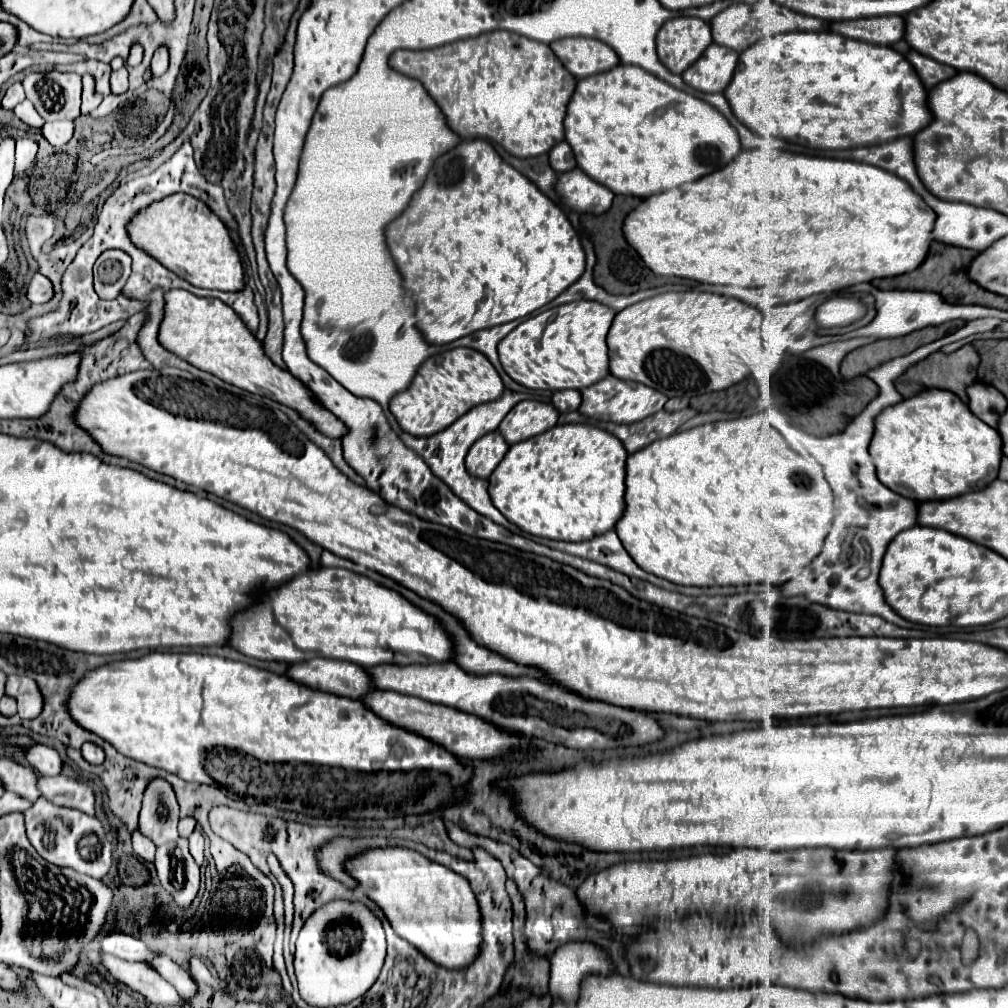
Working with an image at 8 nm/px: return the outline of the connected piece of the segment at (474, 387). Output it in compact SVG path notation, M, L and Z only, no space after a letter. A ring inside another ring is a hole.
M453 348L425 360L411 386L391 398L389 410L405 432L413 436L431 436L445 430L473 406L497 400L503 390L501 376L481 352L473 348Z

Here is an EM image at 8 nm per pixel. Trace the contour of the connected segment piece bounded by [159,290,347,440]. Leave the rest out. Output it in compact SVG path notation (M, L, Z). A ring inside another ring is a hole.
M169 290L165 304L167 306L159 328L159 342L167 350L187 360L195 368L221 378L227 384L233 384L251 394L267 396L283 406L297 410L299 414L305 414L305 420L329 438L341 440L347 434L347 426L337 420L319 400L315 400L315 394L301 380L297 380L289 370L279 368L269 362L269 358L265 358L263 344L227 304L217 298L199 298L187 290Z

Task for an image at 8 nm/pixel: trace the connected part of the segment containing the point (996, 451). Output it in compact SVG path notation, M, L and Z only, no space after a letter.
M923 390L913 398L907 398L895 406L885 408L875 418L875 434L869 446L873 464L877 468L879 480L893 492L925 502L925 500L945 500L961 496L967 492L977 492L989 486L997 474L1003 458L1001 436L995 428L981 422L971 414L969 406L949 390Z

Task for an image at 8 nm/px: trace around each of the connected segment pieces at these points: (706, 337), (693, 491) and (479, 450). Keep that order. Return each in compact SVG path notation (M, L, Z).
M697 290L657 294L615 316L607 334L611 374L653 386L669 398L681 396L681 388L693 394L725 390L749 374L753 350L761 354L762 323L761 312L737 298Z
M753 414L737 420L721 420L713 424L703 424L685 432L675 432L667 438L655 440L653 444L637 450L627 458L627 490L625 490L625 514L617 522L615 532L619 534L625 550L631 558L647 572L683 586L737 586L737 584L757 584L765 582L771 586L781 586L793 576L797 576L823 548L823 542L831 530L835 518L835 494L823 476L821 464L807 452L795 452L787 440L765 422L763 414Z
M499 430L485 434L471 446L465 458L469 474L477 478L489 478L491 472L497 468L497 464L507 454L507 450L509 450L509 444L505 442Z

